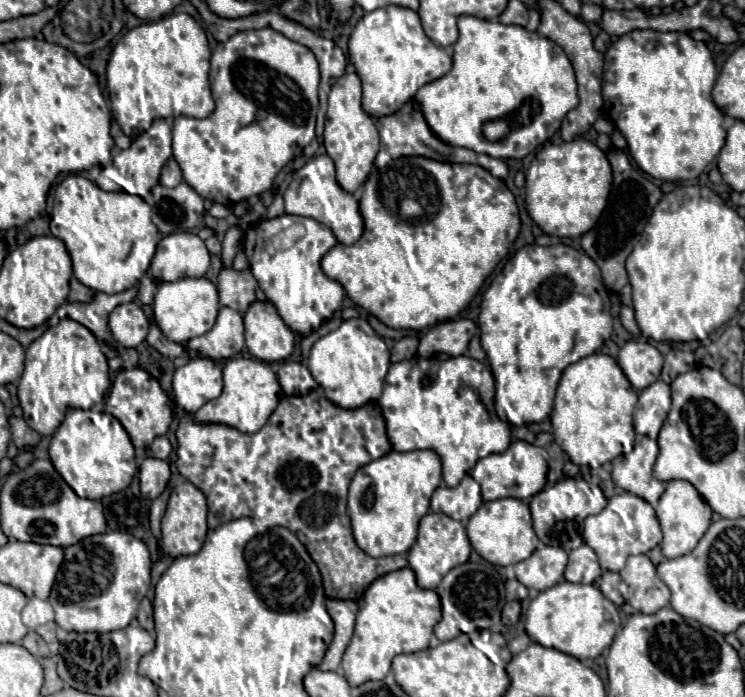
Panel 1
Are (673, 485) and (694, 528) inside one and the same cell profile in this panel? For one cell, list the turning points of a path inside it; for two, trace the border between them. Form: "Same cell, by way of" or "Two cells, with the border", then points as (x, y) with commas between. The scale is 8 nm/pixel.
Same cell, by way of (680, 499), (686, 516)

